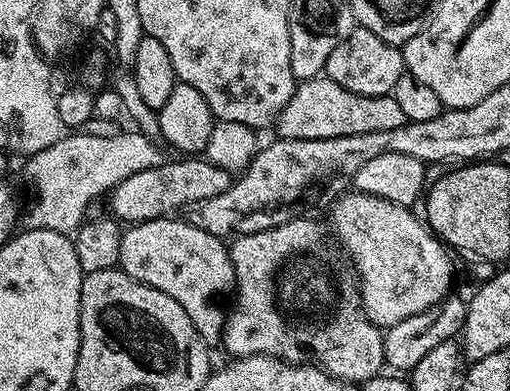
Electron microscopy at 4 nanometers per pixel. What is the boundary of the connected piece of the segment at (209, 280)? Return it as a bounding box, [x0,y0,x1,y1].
[117,216,234,343]

